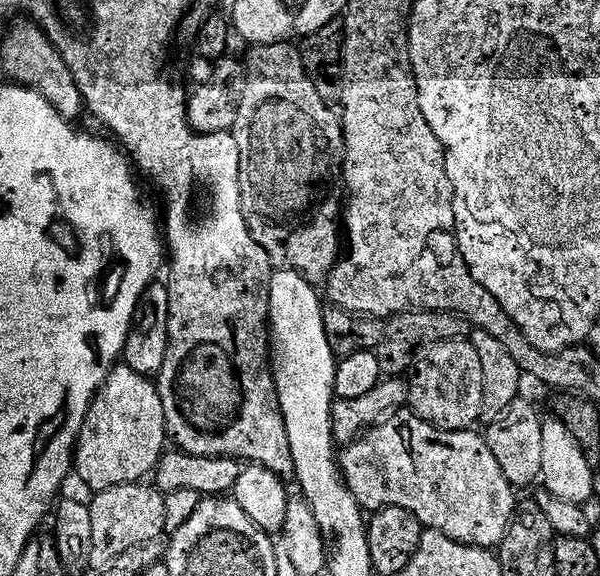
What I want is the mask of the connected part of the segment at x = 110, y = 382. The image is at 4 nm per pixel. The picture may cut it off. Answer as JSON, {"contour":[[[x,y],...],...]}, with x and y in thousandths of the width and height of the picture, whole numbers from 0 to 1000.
{"contour":[[[193,632],[172,661],[172,670],[158,684],[155,701],[142,722],[142,736],[132,752],[122,790],[122,823],[132,828],[152,854],[195,847],[223,837],[237,839],[238,830],[253,821],[265,807],[267,795],[280,773],[278,738],[275,736],[275,708],[268,701],[263,668],[250,655],[232,651],[222,639]]]}

